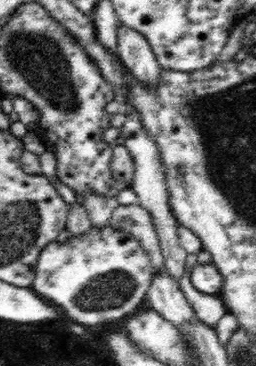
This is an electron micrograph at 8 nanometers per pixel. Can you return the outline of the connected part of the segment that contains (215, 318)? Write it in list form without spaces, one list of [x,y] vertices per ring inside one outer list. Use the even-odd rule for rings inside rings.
[[[188,253],[186,255],[186,266],[184,266],[184,274],[179,282],[180,290],[185,294],[189,305],[193,308],[196,316],[209,327],[217,329],[223,324],[224,312],[228,308],[223,303],[220,295],[211,295],[198,292],[192,286],[190,281],[190,270],[198,264],[197,254]]]

